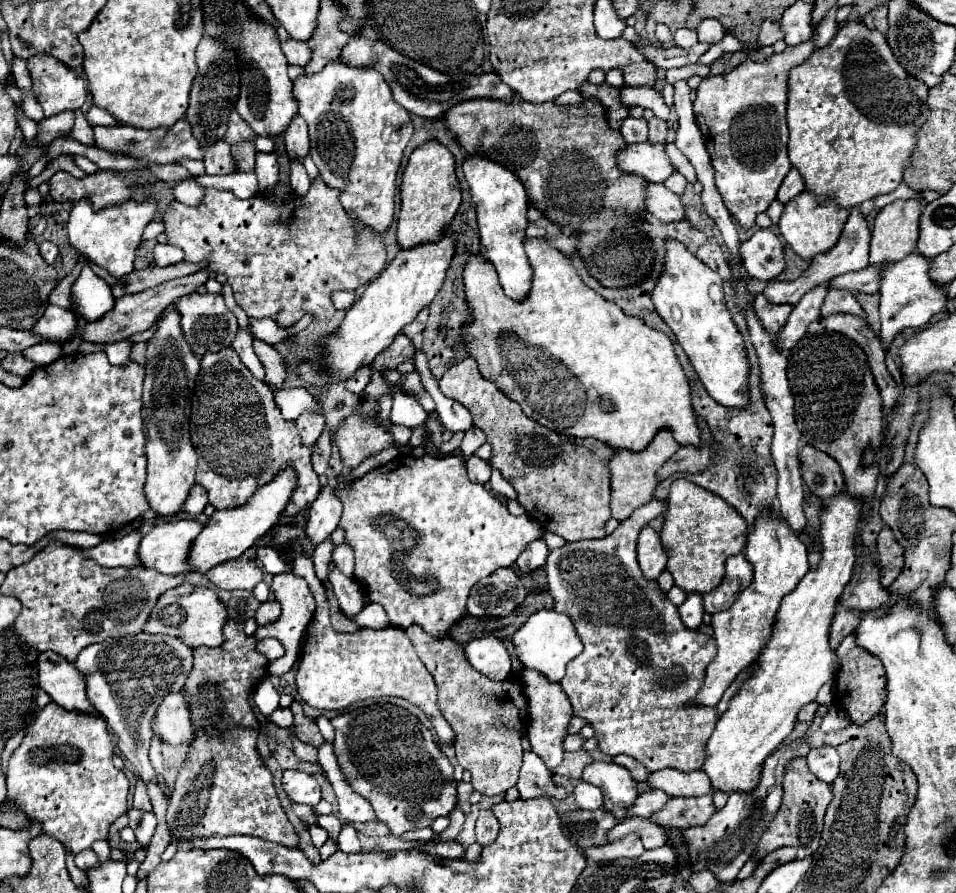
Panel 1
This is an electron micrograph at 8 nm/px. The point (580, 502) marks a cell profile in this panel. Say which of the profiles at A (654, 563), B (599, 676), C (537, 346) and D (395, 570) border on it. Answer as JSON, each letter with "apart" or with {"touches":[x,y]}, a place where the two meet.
{"A":"apart","B":{"touches":[586,538]},"C":{"touches":[519,404]},"D":{"touches":[536,521]}}

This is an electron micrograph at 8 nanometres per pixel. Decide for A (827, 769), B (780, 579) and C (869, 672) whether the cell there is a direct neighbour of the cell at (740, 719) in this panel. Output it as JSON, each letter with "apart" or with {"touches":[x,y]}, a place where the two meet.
{"A":"apart","B":{"touches":[777,613]},"C":{"touches":[837,664]}}

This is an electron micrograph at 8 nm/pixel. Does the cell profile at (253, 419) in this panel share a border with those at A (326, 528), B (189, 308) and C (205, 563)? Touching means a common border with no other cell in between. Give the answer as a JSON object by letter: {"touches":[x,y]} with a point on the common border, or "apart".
{"A":{"touches":[317,495]},"B":{"touches":[215,351]},"C":{"touches":[262,486]}}

